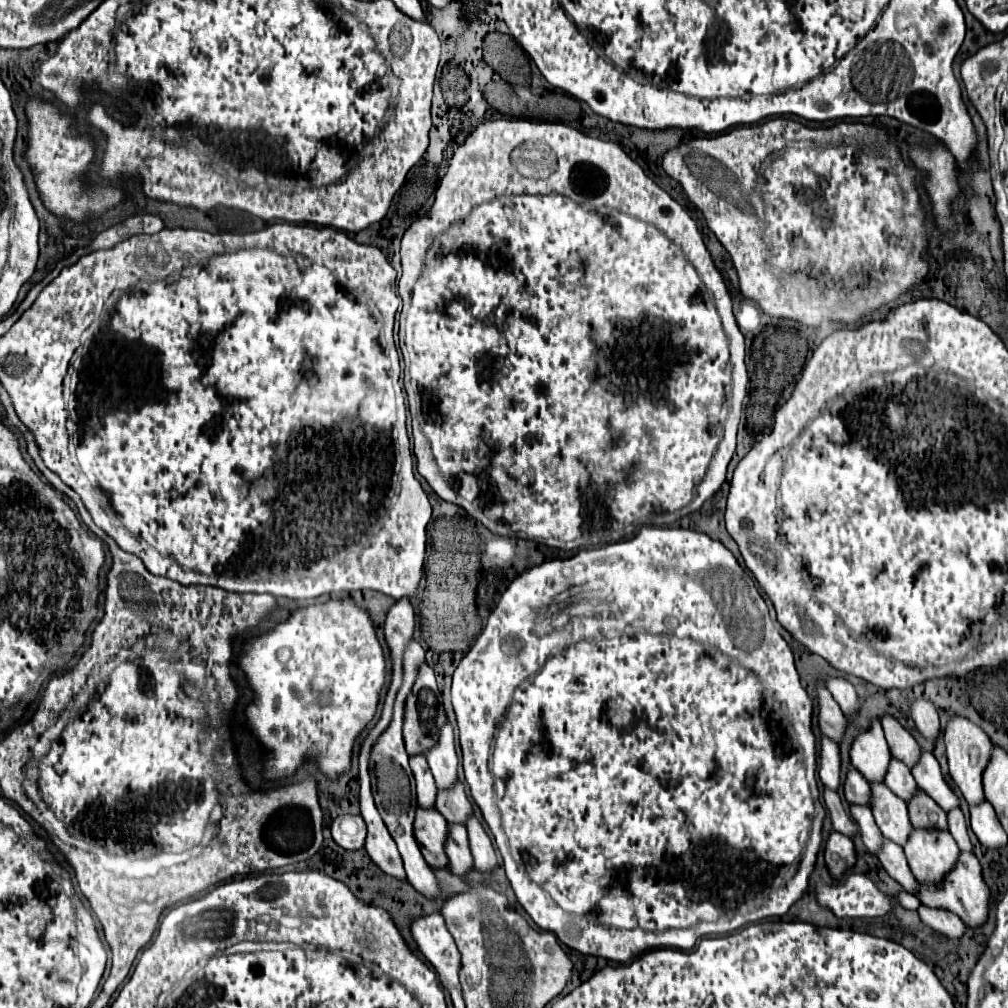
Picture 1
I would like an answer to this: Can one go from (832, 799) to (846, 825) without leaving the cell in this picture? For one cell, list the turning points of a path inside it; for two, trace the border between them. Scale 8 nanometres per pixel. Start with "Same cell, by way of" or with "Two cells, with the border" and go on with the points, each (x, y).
Same cell, by way of (840, 812)

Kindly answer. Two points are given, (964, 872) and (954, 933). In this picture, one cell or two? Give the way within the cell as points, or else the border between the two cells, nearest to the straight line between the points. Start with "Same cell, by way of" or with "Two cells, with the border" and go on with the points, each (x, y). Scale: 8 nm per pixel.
Two cells, with the border (922, 904), (927, 907), (951, 911), (951, 913), (958, 915), (959, 919), (966, 926)

